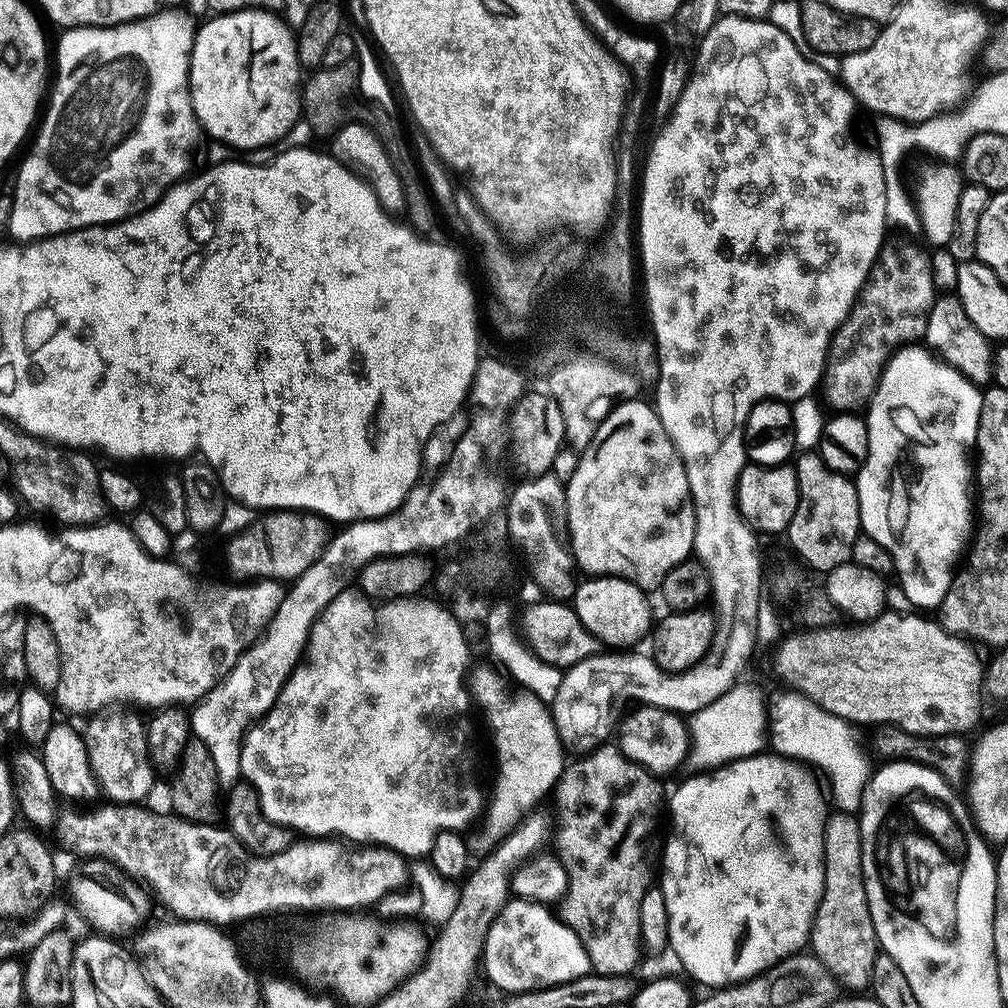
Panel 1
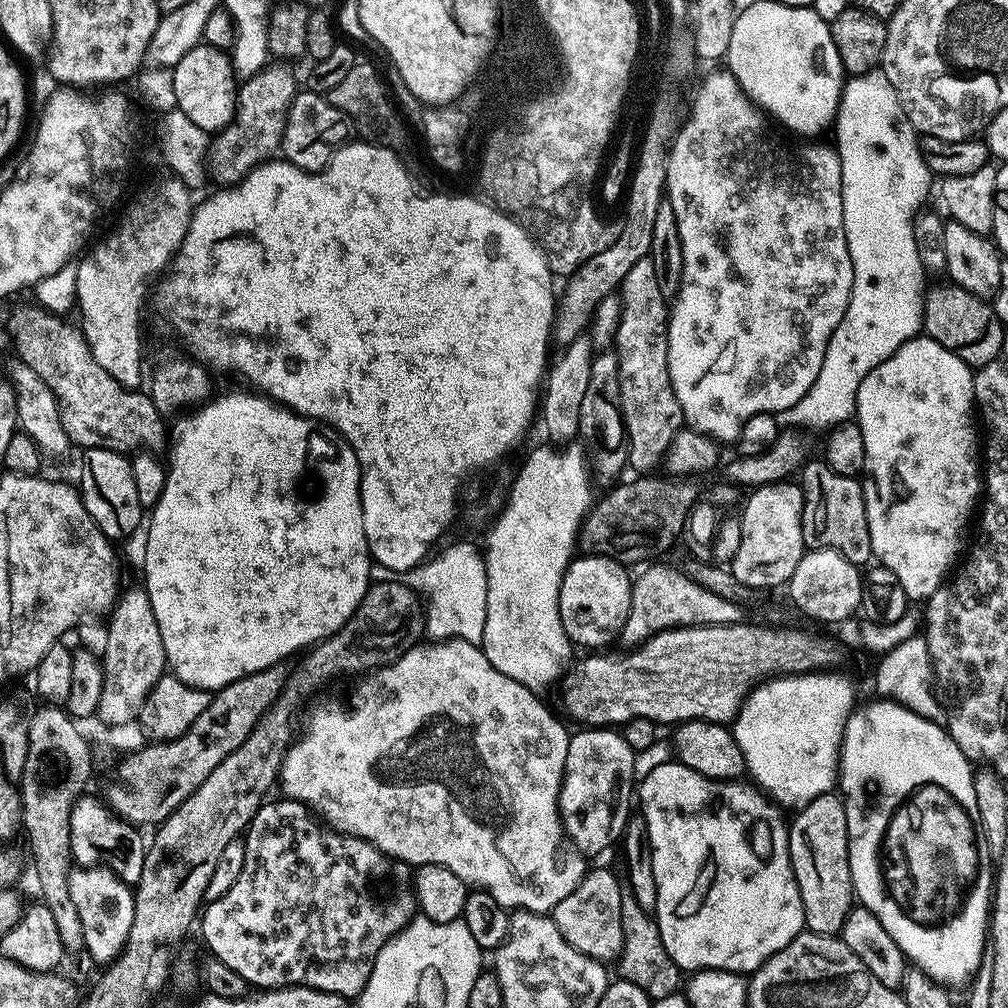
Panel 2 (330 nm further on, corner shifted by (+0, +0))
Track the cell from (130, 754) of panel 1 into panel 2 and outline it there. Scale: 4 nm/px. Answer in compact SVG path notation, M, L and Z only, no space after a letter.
M143 586L128 588L125 592L123 589L117 595L106 623L108 637L106 650L102 653L104 682L98 715L108 723L130 722L139 717L142 702L146 702L150 690L166 672L162 634L158 634L158 618L154 618L148 591Z

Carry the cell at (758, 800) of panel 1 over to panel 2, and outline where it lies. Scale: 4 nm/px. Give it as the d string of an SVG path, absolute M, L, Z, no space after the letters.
M679 762L658 766L638 780L638 808L648 827L648 846L652 850L652 869L658 890L654 913L656 925L662 934L662 946L666 954L670 954L672 961L688 974L703 972L706 968L717 968L720 972L751 974L761 968L771 956L778 954L778 950L785 948L798 933L805 931L802 894L798 890L788 853L788 824L780 817L781 809L765 793L757 790L751 783L744 783L711 780Z

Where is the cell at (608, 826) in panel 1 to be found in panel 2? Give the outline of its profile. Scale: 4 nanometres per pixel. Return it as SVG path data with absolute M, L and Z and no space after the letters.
M624 890L621 894L621 916L624 949L618 959L619 979L634 982L634 986L638 986L638 990L645 992L654 1002L677 995L682 988L682 969L672 961L670 954L666 954L655 915L642 910L632 893Z

